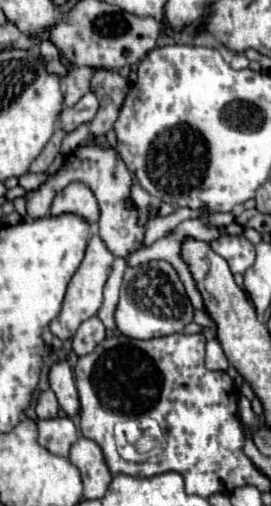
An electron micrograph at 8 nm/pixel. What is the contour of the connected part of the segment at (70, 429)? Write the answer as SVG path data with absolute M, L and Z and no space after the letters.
M69 416L39 420L39 442L57 456L69 456L69 448L77 442L77 428Z

